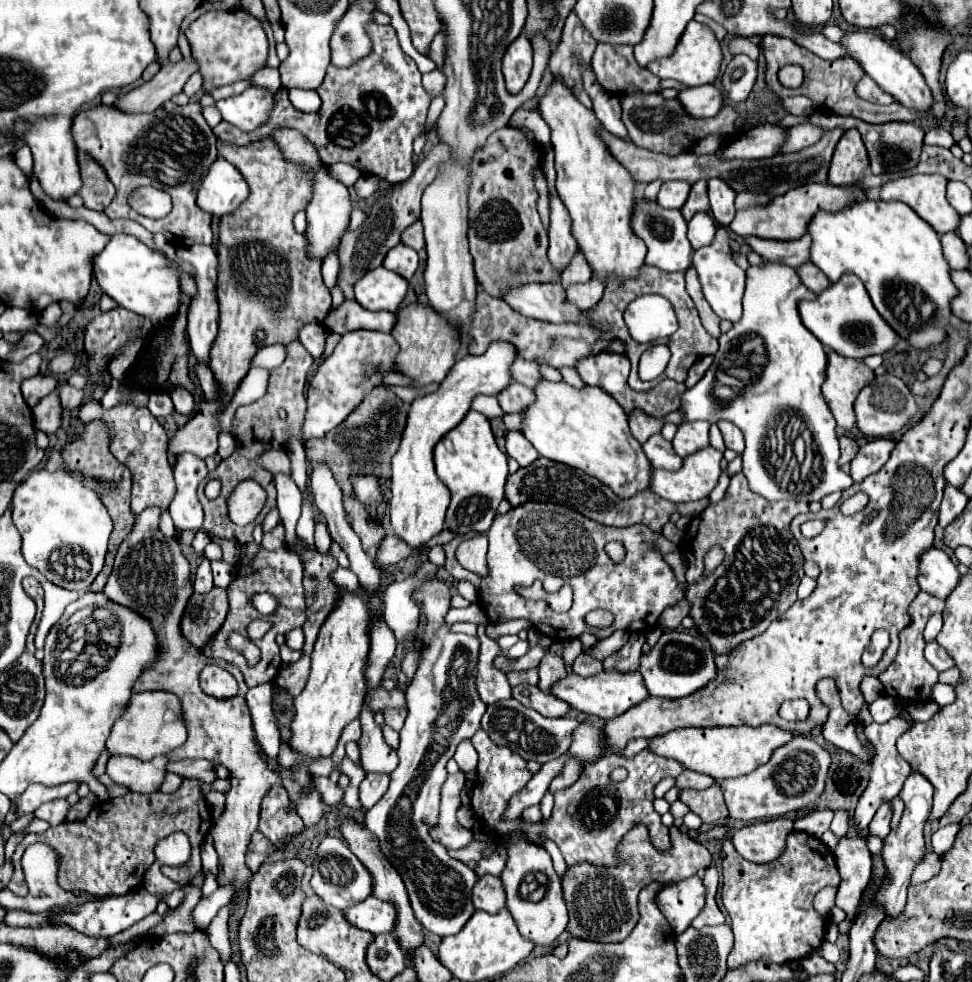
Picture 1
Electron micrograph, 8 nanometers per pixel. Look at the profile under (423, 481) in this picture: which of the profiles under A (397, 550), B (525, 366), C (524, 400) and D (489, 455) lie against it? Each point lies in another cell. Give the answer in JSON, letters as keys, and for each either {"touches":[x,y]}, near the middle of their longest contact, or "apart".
{"A":{"touches":[400,538]},"B":{"touches":[511,367]},"C":{"touches":[506,388]},"D":{"touches":[435,469]}}

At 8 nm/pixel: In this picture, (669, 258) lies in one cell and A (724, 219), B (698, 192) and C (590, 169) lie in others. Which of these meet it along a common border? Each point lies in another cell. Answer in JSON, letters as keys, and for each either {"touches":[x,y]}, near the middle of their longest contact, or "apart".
{"A":"apart","B":{"touches":[682,215]},"C":{"touches":[634,232]}}

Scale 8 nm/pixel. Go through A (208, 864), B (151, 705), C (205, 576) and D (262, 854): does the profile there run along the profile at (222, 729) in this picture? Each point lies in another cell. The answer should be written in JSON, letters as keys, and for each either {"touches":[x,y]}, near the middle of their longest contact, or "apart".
{"A":{"touches":[216,853]},"B":{"touches":[181,708]},"C":{"touches":[192,583]},"D":{"touches":[246,853]}}

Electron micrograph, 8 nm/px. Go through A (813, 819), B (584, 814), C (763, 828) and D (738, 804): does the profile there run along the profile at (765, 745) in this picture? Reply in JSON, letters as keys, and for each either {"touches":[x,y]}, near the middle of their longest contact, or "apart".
{"A":"apart","B":{"touches":[667,757]},"C":"apart","D":{"touches":[758,766]}}

